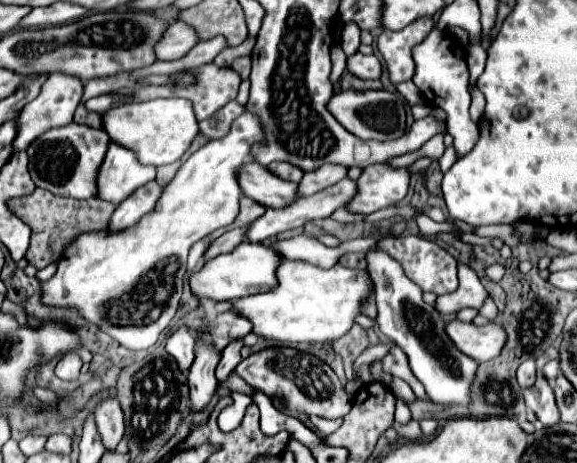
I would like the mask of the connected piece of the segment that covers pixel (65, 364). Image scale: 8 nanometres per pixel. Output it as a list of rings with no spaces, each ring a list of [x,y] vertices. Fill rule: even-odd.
[[[69,352],[69,354],[65,354],[65,356],[57,362],[57,366],[55,366],[55,376],[61,378],[61,380],[77,380],[81,366],[83,366],[81,358],[79,358],[75,352]]]

